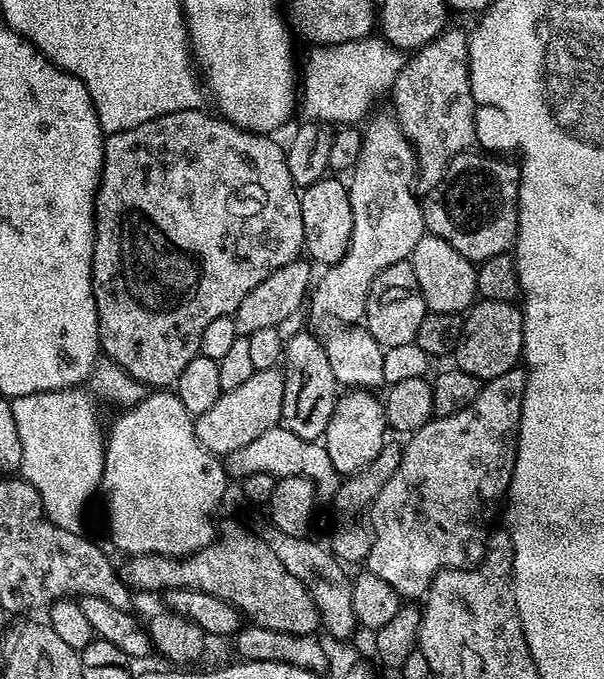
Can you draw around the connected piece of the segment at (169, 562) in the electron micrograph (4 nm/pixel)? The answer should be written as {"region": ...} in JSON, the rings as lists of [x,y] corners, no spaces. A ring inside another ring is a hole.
{"region":[[[228,524],[219,529],[216,534],[215,540],[212,543],[208,544],[205,548],[199,548],[197,552],[192,552],[188,556],[181,556],[179,558],[174,556],[134,556],[127,561],[128,565],[125,568],[122,568],[122,575],[124,577],[124,583],[132,590],[137,590],[141,588],[144,592],[156,592],[167,590],[169,588],[193,588],[199,592],[205,592],[206,594],[214,594],[218,598],[222,598],[222,602],[230,602],[232,605],[239,610],[241,617],[245,621],[251,622],[257,629],[266,631],[266,632],[285,632],[291,636],[310,636],[315,633],[317,629],[321,627],[320,615],[318,610],[314,606],[314,598],[311,597],[311,594],[308,593],[306,586],[302,582],[298,581],[297,578],[294,578],[293,574],[290,574],[281,562],[278,562],[277,555],[270,550],[269,546],[266,546],[264,541],[260,536],[257,535],[252,528],[243,528],[240,524]]]}

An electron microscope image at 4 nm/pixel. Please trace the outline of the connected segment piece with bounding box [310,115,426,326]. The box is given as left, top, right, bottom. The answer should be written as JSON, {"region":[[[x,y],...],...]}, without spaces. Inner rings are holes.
{"region":[[[375,116],[367,121],[368,129],[363,129],[364,153],[350,173],[353,180],[348,184],[348,193],[350,210],[354,214],[350,246],[337,264],[329,264],[321,271],[324,272],[321,276],[319,273],[310,292],[310,308],[312,304],[316,312],[337,316],[344,326],[363,321],[374,278],[382,274],[386,266],[408,260],[414,246],[426,235],[424,209],[413,188],[418,176],[416,150],[395,118]]]}

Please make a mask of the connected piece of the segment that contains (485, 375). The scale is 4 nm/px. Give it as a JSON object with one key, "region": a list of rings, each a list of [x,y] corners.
{"region":[[[477,299],[463,317],[462,334],[456,343],[455,367],[487,382],[521,363],[524,351],[524,313],[515,303]]]}

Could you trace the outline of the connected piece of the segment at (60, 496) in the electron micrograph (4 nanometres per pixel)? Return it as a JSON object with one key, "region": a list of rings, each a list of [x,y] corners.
{"region":[[[80,386],[17,396],[11,401],[14,410],[14,426],[18,426],[18,438],[22,442],[22,458],[19,475],[28,481],[44,502],[44,512],[58,526],[71,532],[77,531],[84,520],[84,511],[92,495],[101,491],[104,482],[105,433],[100,432],[100,420],[96,417],[96,404],[92,396]]]}

